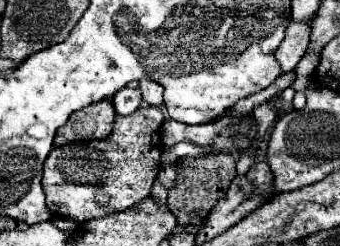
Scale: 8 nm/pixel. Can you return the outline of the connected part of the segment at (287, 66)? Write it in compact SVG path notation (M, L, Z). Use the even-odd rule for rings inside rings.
M290 23L286 29L286 37L276 49L274 57L280 63L284 73L294 71L298 61L302 59L306 47L308 47L308 37L310 37L310 25L308 23Z

